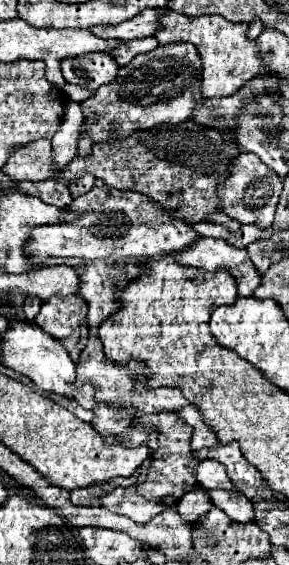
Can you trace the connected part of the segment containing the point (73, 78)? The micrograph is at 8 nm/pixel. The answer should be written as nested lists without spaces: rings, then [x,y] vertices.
[[[86,53],[70,57],[62,65],[62,73],[68,83],[80,85],[90,91],[96,91],[98,87],[112,83],[118,77],[118,71],[118,63],[108,53]]]

